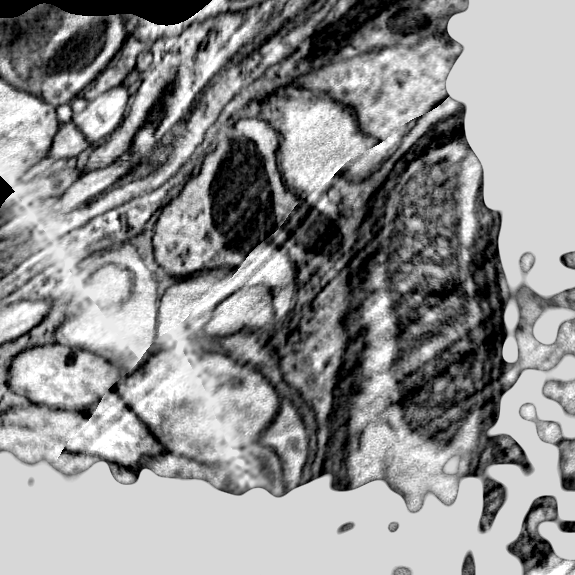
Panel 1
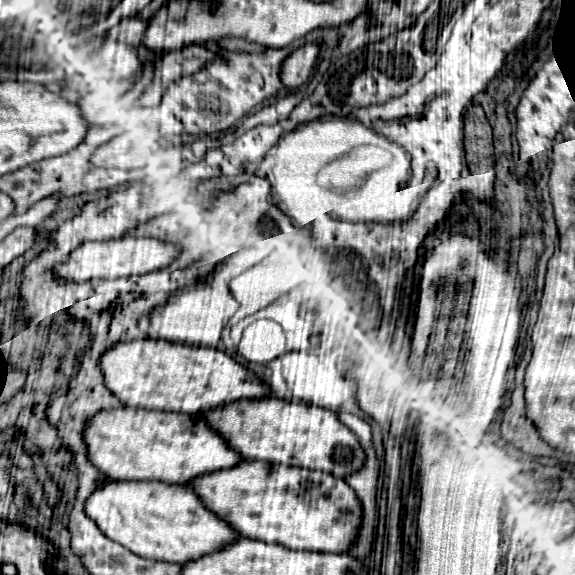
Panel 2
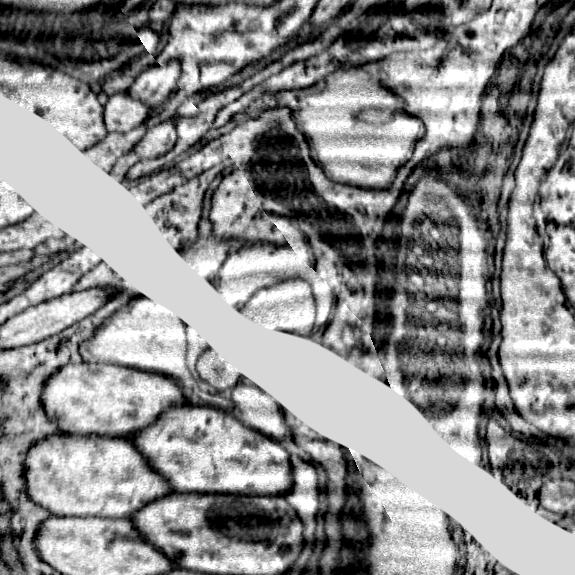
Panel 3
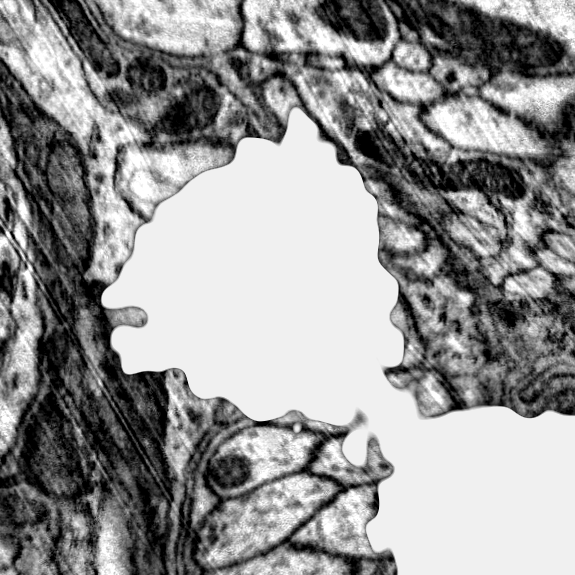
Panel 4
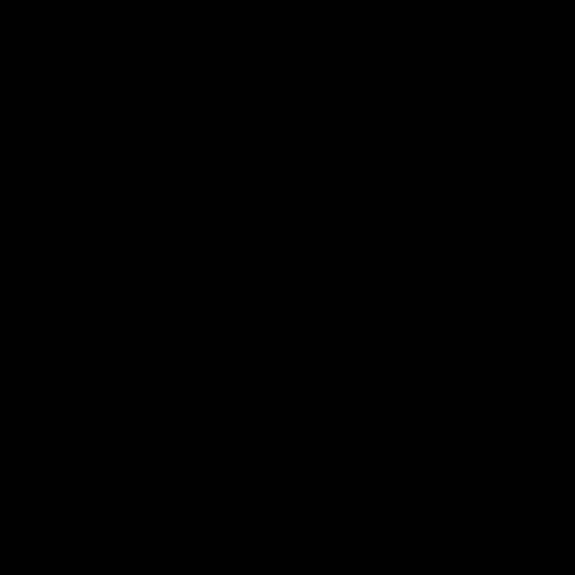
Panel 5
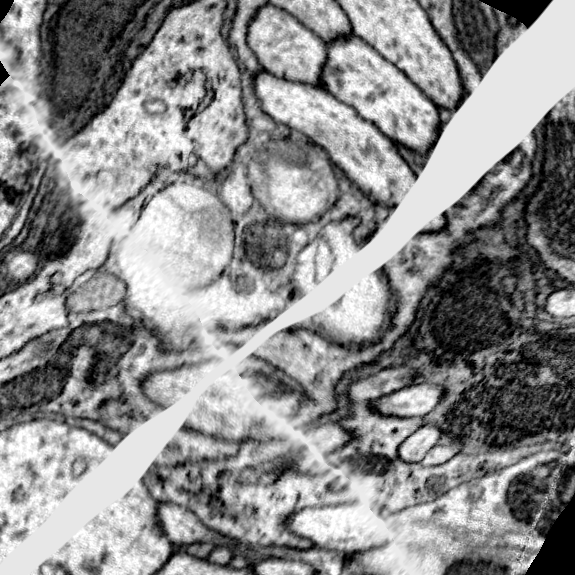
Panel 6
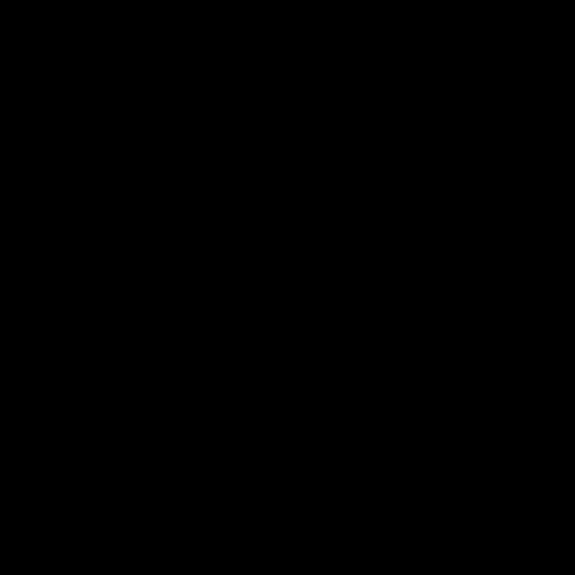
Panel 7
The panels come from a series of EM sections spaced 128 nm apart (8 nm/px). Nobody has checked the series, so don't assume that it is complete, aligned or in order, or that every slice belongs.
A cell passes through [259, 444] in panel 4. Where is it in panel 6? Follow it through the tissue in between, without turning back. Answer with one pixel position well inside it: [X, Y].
[285, 46]

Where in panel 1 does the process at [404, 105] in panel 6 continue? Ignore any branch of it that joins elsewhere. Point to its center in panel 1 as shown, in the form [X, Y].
[54, 445]

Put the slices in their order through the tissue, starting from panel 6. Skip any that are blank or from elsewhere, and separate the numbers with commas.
6, 4, 2, 3, 1

